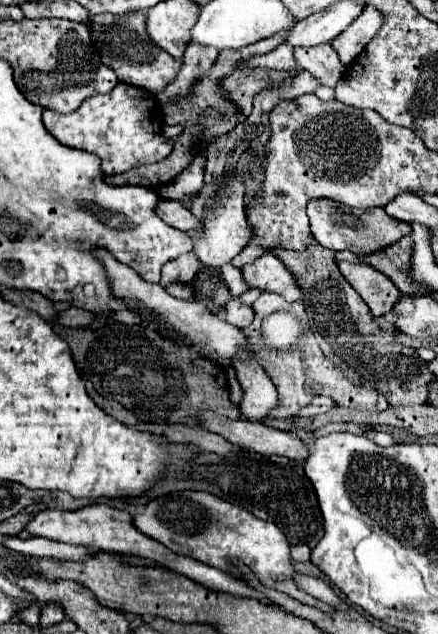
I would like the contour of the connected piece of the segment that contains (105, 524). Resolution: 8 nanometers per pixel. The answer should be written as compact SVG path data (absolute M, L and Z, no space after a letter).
M91 504L91 506L83 506L79 510L59 510L59 508L45 510L45 512L41 512L33 518L33 524L29 524L27 530L35 536L43 536L43 538L49 538L49 540L75 544L75 546L87 546L91 550L105 550L105 552L111 552L111 554L115 552L115 554L125 554L125 556L149 558L153 562L173 570L173 572L189 576L191 580L195 580L195 582L199 582L207 588L223 590L223 592L229 592L229 594L235 594L235 596L249 596L249 598L261 600L263 604L271 604L265 596L261 596L259 592L253 592L251 588L245 588L245 584L241 584L237 578L229 576L227 572L221 572L221 570L217 570L209 564L195 560L195 558L175 554L169 548L165 548L161 542L141 534L133 526L133 518L127 510L117 510L117 508L111 508L109 504Z

